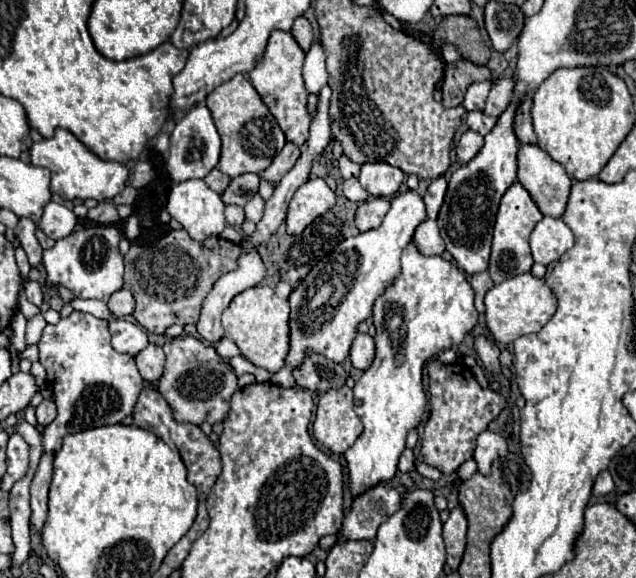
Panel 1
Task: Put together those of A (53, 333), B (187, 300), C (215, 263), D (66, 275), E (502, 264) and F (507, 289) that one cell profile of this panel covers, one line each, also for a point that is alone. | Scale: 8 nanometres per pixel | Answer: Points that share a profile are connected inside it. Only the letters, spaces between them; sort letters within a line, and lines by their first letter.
A
B C
D
E
F

